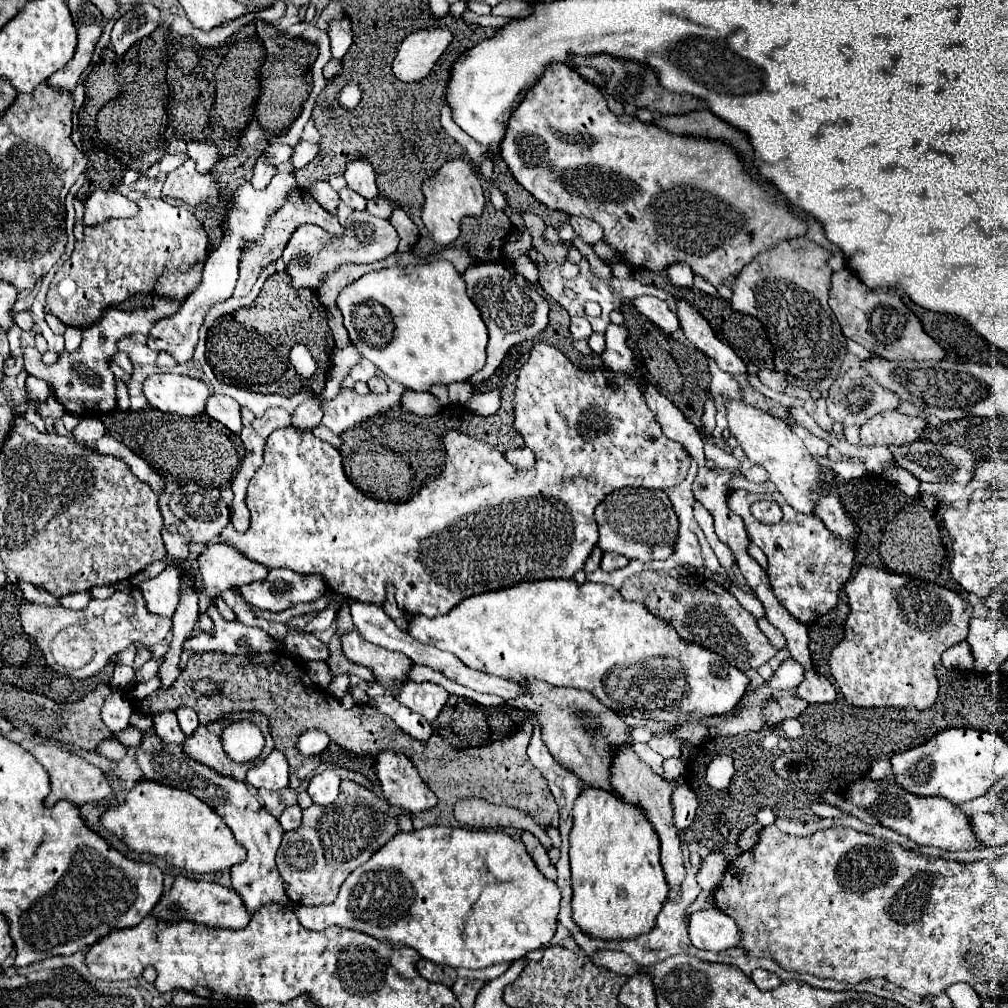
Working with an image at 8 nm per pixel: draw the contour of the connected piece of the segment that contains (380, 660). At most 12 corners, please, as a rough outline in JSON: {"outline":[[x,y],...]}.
{"outline":[[356,629],[340,637],[352,663],[372,669],[392,693],[412,669],[406,655],[366,641]]}

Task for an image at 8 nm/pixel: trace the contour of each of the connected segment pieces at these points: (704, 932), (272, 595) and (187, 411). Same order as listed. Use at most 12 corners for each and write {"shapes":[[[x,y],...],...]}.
{"shapes":[[[718,909],[690,915],[690,943],[706,951],[738,945],[736,923]],[[290,569],[242,585],[242,599],[284,611],[326,593],[326,581]],[[154,373],[144,397],[162,413],[204,413],[208,387],[200,379]]]}

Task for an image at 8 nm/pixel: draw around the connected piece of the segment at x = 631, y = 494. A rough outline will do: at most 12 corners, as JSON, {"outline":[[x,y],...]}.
{"outline":[[618,489],[596,507],[598,547],[668,559],[678,519],[664,491]]}

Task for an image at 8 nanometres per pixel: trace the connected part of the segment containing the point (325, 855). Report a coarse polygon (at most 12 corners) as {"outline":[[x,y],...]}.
{"outline":[[342,781],[308,807],[276,865],[290,901],[332,903],[400,831],[384,797]]}

